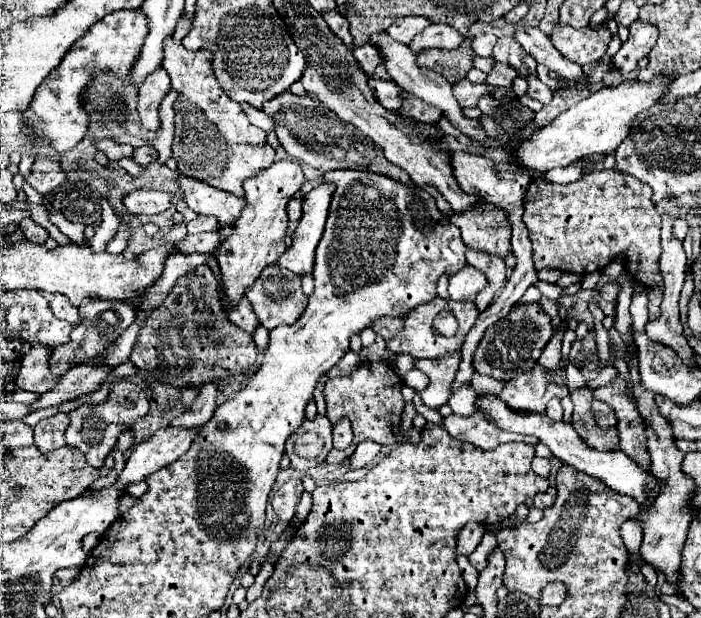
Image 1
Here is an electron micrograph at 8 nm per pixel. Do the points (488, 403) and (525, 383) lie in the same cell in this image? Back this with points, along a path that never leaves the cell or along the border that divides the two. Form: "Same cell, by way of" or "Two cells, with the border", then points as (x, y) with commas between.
Two cells, with the border (499, 396), (507, 405), (509, 405), (509, 407), (515, 408), (516, 410), (529, 410), (536, 412), (545, 411)

